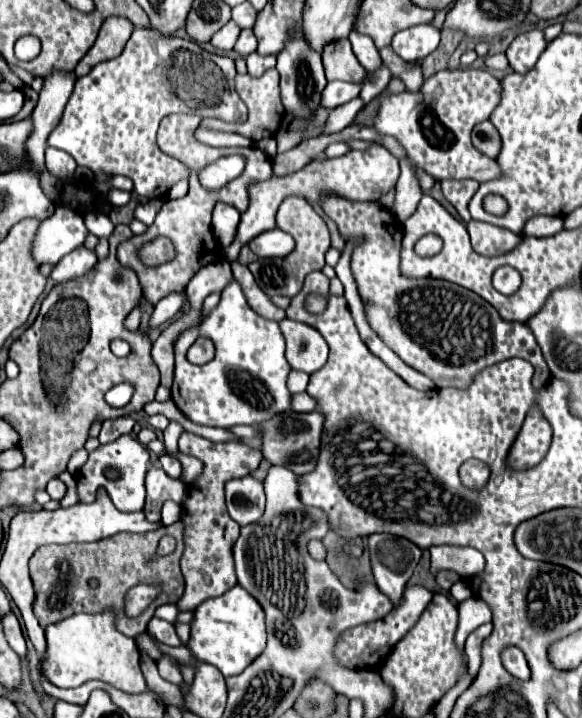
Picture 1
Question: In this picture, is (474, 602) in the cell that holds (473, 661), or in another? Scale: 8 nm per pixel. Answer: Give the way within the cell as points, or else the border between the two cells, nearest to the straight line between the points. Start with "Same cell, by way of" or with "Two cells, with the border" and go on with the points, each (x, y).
Two cells, with the border (464, 653), (465, 642), (468, 638), (468, 635), (470, 635), (472, 631), (475, 631), (478, 627), (480, 627), (480, 625), (491, 623)

